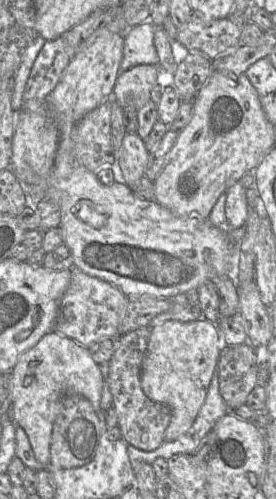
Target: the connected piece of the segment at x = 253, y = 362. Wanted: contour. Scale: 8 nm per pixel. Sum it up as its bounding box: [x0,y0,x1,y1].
[217,340,258,405]

